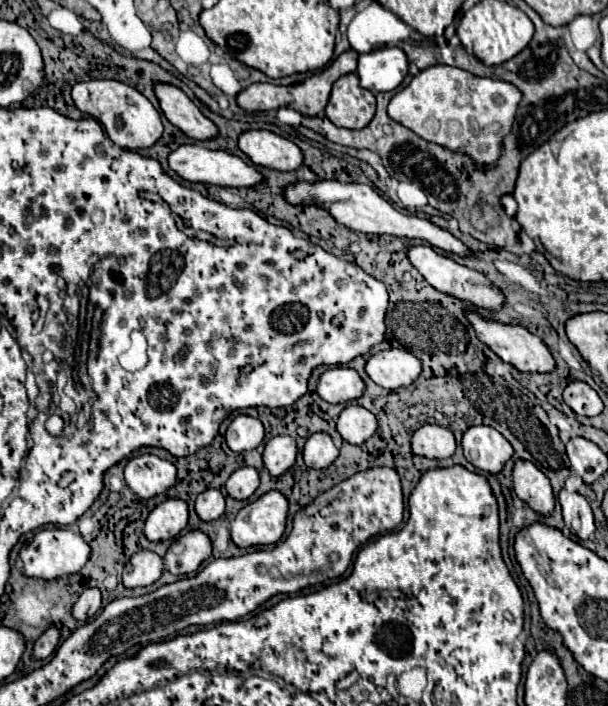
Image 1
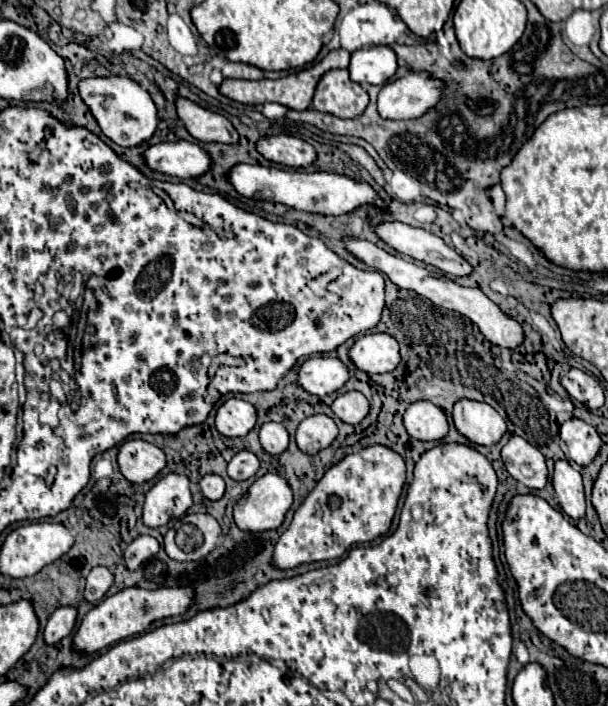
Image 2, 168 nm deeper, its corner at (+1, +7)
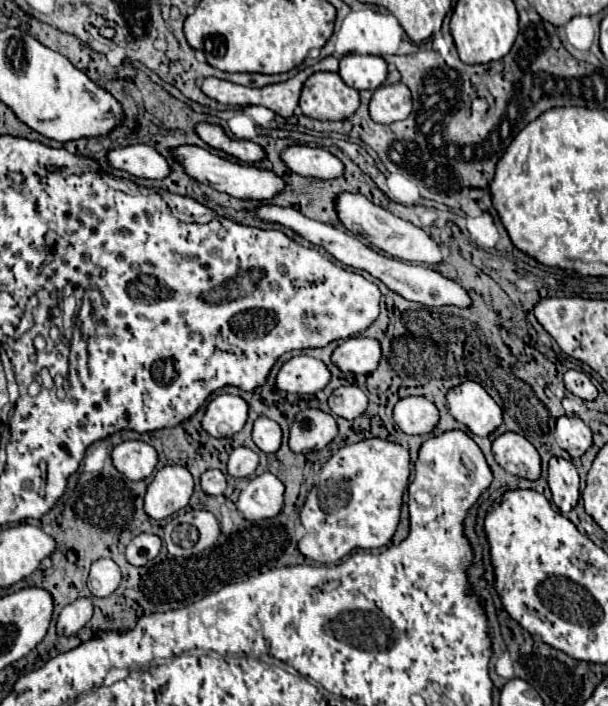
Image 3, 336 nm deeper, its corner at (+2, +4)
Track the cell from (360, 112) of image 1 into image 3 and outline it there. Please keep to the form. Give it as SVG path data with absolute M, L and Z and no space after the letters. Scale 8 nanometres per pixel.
M334 72L312 74L300 94L302 114L316 120L346 120L358 106L358 92L344 86L344 80Z

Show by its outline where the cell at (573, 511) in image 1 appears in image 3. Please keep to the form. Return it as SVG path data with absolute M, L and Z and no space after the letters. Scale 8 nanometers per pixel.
M550 458L548 462L548 486L552 490L552 500L554 504L566 514L570 512L578 498L578 472L570 460L564 458Z

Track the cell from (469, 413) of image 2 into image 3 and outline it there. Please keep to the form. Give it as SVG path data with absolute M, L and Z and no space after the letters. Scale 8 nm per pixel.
M474 380L454 386L446 394L450 414L474 434L488 436L502 424L502 410L494 398Z

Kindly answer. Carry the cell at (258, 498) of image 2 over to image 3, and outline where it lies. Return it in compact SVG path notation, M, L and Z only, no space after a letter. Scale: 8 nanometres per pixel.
M270 472L252 478L238 498L238 510L246 520L252 522L280 514L282 504L284 504L284 484Z

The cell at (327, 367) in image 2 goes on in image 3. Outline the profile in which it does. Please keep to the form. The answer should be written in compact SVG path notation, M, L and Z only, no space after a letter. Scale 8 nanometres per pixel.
M294 356L282 364L274 386L282 392L316 394L330 380L330 372L322 360L310 356Z

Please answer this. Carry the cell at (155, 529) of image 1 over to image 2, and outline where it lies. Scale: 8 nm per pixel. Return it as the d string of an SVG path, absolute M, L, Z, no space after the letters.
M167 475L159 479L145 497L143 523L147 527L163 527L171 519L179 519L191 507L189 479L185 475Z

